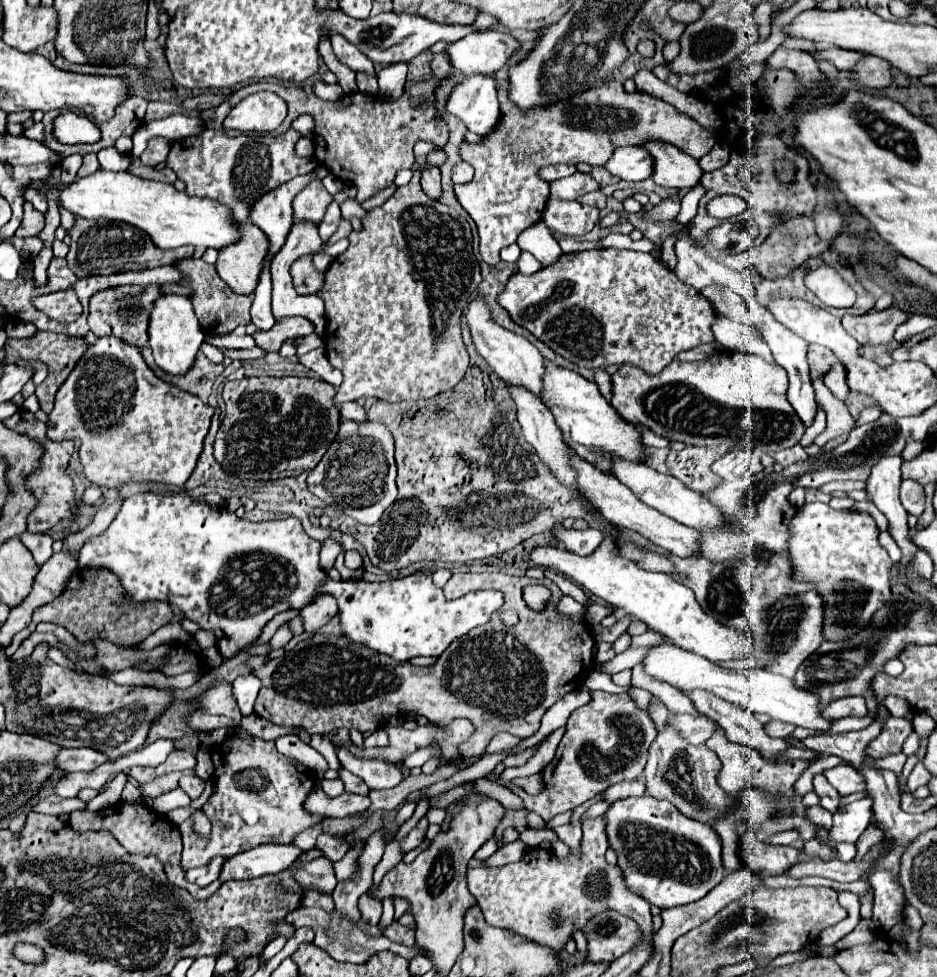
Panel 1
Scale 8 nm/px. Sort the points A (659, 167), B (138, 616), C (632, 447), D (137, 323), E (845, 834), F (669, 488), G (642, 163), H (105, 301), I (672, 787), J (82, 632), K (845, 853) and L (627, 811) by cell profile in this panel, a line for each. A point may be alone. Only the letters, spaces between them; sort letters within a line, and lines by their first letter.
A
B J
C
D H
E
F
G
I
K
L

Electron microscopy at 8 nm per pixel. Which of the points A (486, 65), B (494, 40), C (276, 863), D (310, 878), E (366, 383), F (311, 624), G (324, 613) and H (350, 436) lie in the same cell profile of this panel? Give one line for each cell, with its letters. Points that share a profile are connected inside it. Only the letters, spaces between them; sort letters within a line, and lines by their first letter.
A B
C
D
E
F G
H

